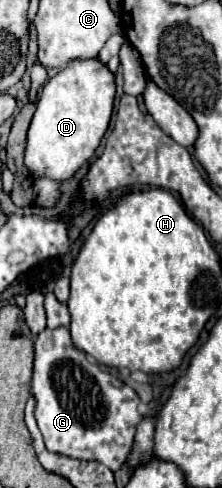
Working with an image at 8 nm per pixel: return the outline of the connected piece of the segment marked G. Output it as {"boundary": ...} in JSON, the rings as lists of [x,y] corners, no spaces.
{"boundary":[[[57,327],[57,329],[45,329],[35,337],[35,367],[33,367],[33,395],[37,399],[35,407],[35,419],[37,427],[43,435],[45,447],[51,453],[59,453],[73,459],[85,459],[85,461],[97,461],[109,467],[111,471],[117,471],[123,467],[129,449],[133,445],[135,427],[141,421],[139,415],[139,395],[125,385],[123,381],[117,381],[107,371],[103,373],[99,365],[89,363],[87,355],[71,343],[69,329]]]}

